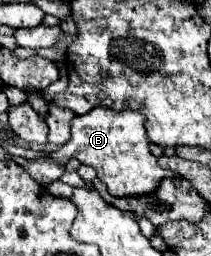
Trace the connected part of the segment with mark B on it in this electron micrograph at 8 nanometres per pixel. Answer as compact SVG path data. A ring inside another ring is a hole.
M96 107L90 113L76 115L72 119L72 139L58 147L58 151L52 153L54 161L34 161L34 167L30 167L30 161L16 157L16 163L22 165L34 181L40 185L48 185L62 175L62 165L70 157L76 157L82 165L90 165L96 169L98 179L106 183L110 195L114 197L128 197L128 195L148 195L156 189L158 181L164 177L178 177L170 169L162 169L156 161L156 157L148 149L148 135L144 129L144 115L136 111L114 111Z

